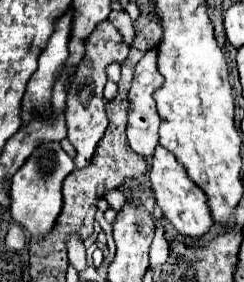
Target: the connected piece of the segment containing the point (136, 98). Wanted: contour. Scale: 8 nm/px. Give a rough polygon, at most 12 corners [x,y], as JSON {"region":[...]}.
{"region":[[157,46],[135,66],[129,90],[129,146],[151,156],[159,144],[153,92],[163,78]]}

